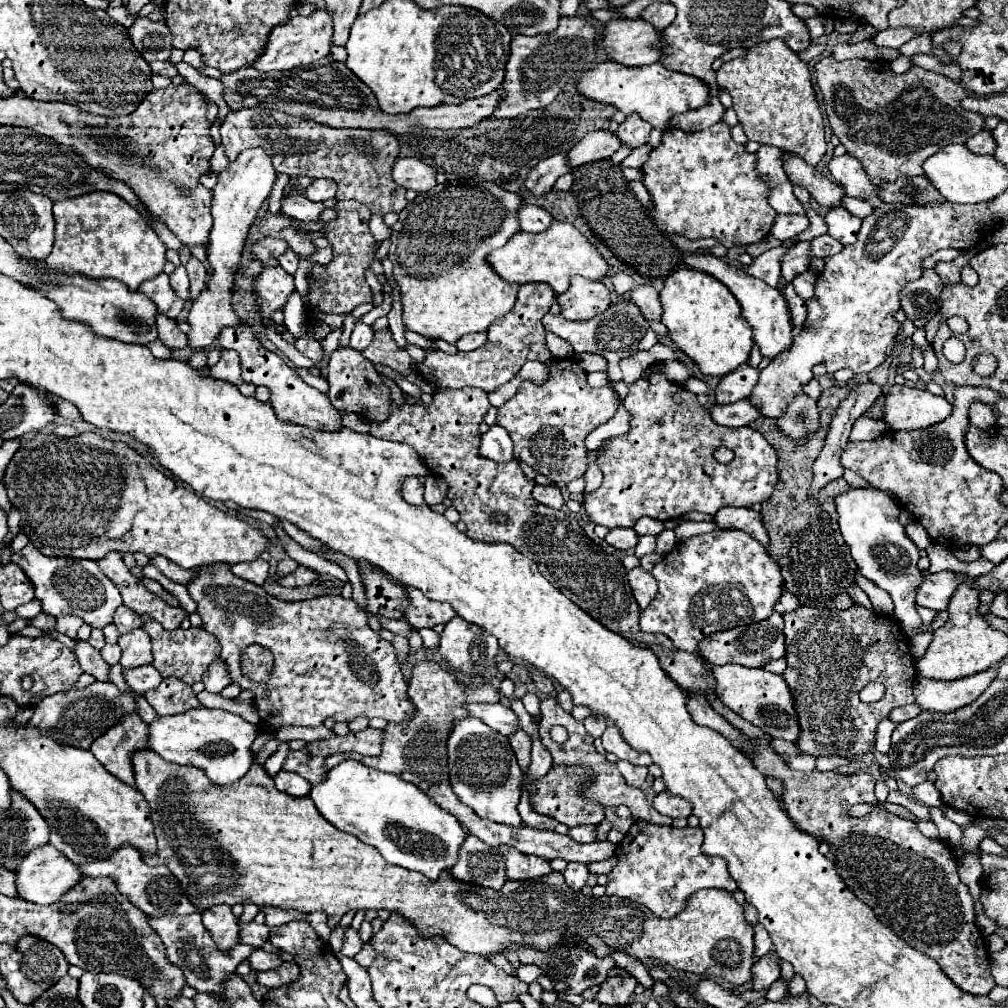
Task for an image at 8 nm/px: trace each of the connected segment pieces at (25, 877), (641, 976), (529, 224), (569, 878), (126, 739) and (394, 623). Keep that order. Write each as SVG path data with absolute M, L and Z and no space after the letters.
M45 844L43 848L31 850L23 862L15 868L15 884L17 884L17 898L33 902L33 904L51 904L67 892L67 888L73 888L75 882L79 882L81 874L75 864L71 864L59 850Z
M617 952L617 954L613 954L613 960L615 960L615 964L619 966L619 968L623 968L623 970L627 970L627 972L631 972L645 988L653 988L653 980L647 976L647 968L643 966L643 962L641 960L637 960L637 958L633 958L633 956L629 956L629 954L623 954L623 952Z
M521 204L519 206L519 228L523 232L531 232L531 234L537 234L537 232L543 232L545 228L549 228L551 224L551 214L539 206L531 206L531 204Z
M571 862L571 864L567 866L567 870L563 872L563 876L565 876L567 886L569 886L573 892L579 892L579 890L585 886L585 880L589 878L589 872L587 872L587 866L577 864L577 862Z
M127 716L115 728L107 730L101 738L97 738L91 746L91 752L107 768L107 772L135 788L131 756L133 752L147 748L147 744L147 724L139 716Z
M379 618L379 624L385 628L385 630L391 630L393 634L399 634L399 636L409 636L411 634L411 626L405 622L405 620L389 620L389 618Z

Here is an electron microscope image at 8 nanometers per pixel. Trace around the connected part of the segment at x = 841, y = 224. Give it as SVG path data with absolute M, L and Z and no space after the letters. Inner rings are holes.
M837 206L827 212L827 226L829 234L839 240L843 246L849 246L857 240L859 228L861 228L861 218L849 214L845 208Z

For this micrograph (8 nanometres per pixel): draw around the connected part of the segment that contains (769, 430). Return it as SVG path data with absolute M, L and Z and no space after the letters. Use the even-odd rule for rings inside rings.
M833 386L823 390L817 404L821 410L821 428L817 434L807 436L805 444L795 444L793 440L787 440L777 428L775 420L759 416L749 426L757 430L777 452L777 474L779 482L775 486L775 492L765 500L761 506L761 520L769 534L769 554L775 558L775 562L781 566L781 574L785 580L785 588L799 598L801 604L815 606L815 608L839 608L845 610L853 602L847 594L847 588L853 584L855 576L855 560L849 554L849 548L837 528L837 512L835 512L835 494L845 492L851 488L843 478L827 484L823 492L819 492L817 498L807 494L807 488L811 484L811 464L819 456L823 448L823 440L827 436L829 420L839 404L825 404L825 392L841 394L841 400L849 394L849 386Z

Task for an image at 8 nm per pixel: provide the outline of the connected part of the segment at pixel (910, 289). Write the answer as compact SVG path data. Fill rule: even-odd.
M933 268L925 270L919 280L913 280L903 288L901 310L907 314L907 320L915 324L915 328L925 328L925 324L939 312L941 290L943 282Z

